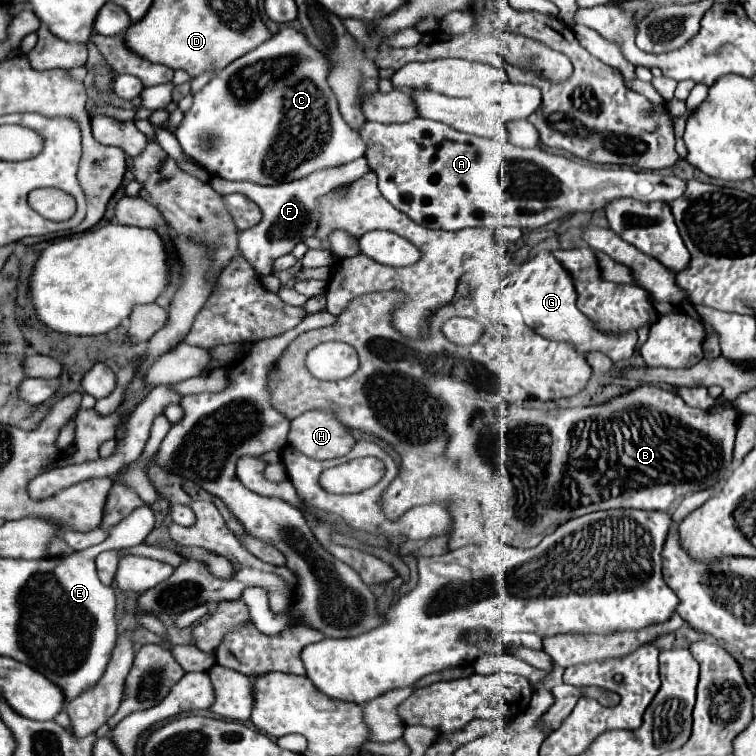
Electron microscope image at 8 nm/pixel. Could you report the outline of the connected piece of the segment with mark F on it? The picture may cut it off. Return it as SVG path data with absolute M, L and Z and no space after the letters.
M363 156L352 162L335 168L323 168L319 172L313 172L311 176L285 182L285 184L275 184L275 186L261 186L261 184L251 184L251 182L227 182L223 178L213 176L209 184L221 194L227 196L231 192L241 192L247 198L251 198L261 210L263 210L263 220L245 232L239 234L239 250L243 258L255 268L259 276L271 274L271 264L283 254L289 254L295 244L299 244L303 238L313 236L317 228L317 200L327 194L335 186L348 184L361 178L370 168L367 159Z

